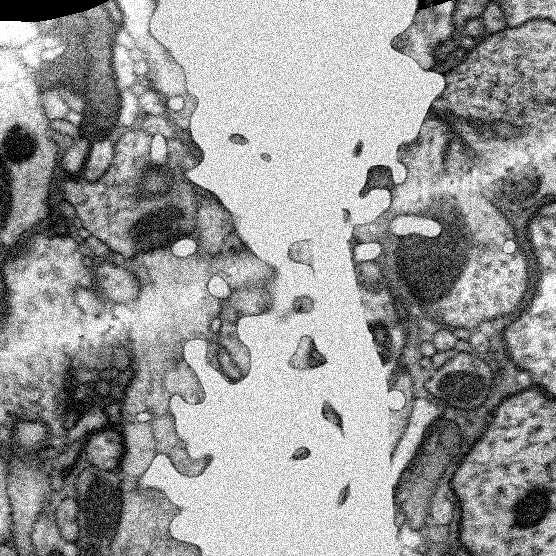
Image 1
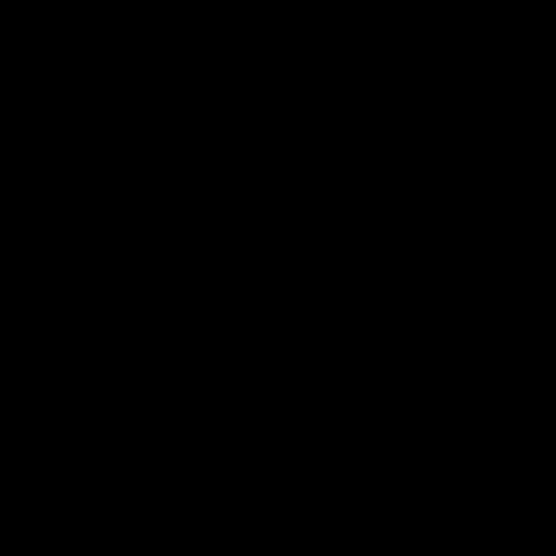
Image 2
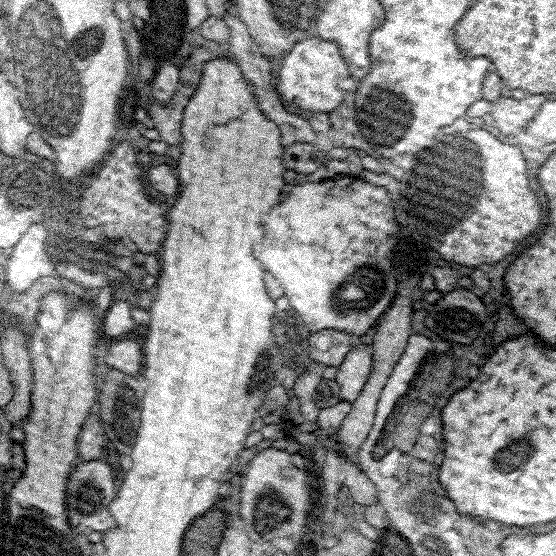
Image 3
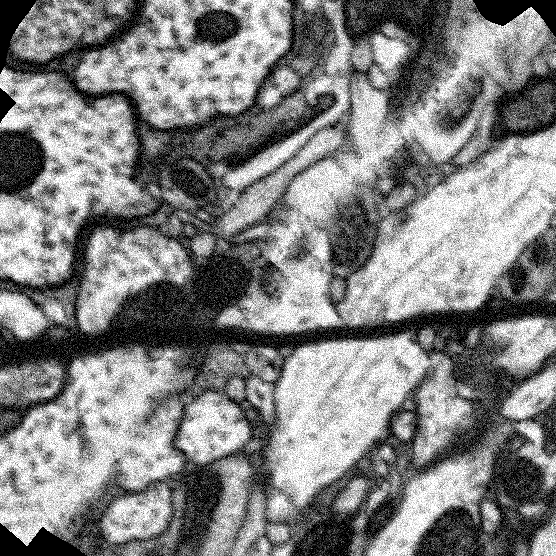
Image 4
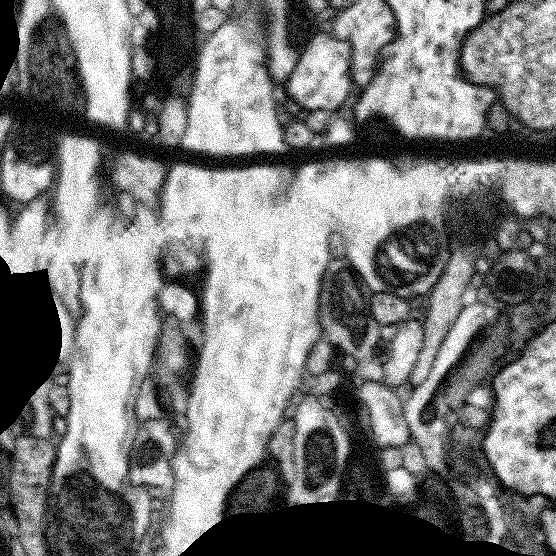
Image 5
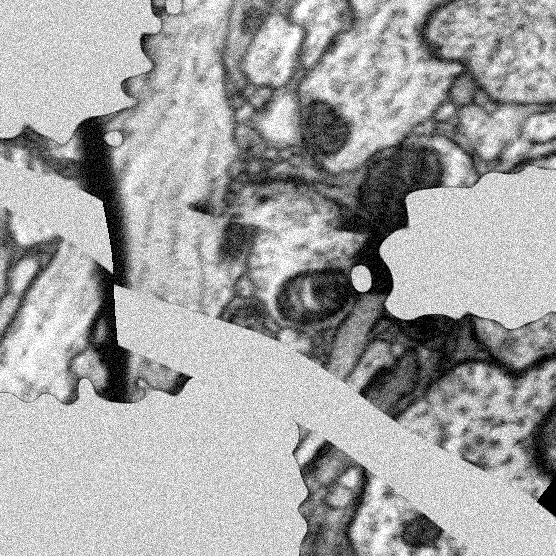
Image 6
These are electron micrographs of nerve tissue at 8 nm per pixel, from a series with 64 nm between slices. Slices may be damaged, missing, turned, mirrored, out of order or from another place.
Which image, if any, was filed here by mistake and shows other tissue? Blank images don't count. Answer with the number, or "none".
none

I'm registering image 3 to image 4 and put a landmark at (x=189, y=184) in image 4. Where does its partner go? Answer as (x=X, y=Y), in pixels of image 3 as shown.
(x=455, y=316)

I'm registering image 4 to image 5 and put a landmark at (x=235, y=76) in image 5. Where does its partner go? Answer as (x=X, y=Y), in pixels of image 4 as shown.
(x=284, y=479)

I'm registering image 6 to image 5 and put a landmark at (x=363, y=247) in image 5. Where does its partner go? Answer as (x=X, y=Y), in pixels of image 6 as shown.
(x=271, y=287)

